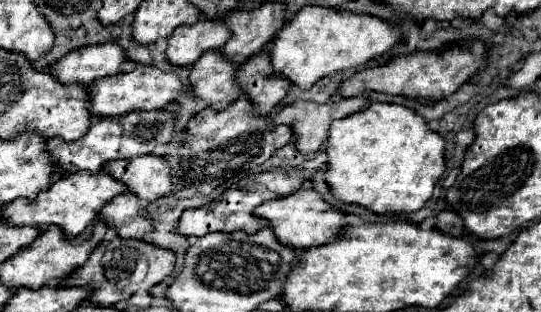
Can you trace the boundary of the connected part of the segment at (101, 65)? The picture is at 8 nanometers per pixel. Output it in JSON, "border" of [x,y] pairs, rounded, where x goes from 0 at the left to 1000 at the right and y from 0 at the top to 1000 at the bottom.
{"border":[[[198,131],[187,144],[165,144],[131,163],[94,215],[94,234],[102,234],[102,247],[109,247],[116,266],[150,266],[165,279],[187,247],[224,234],[231,196],[238,189],[227,151]]]}

